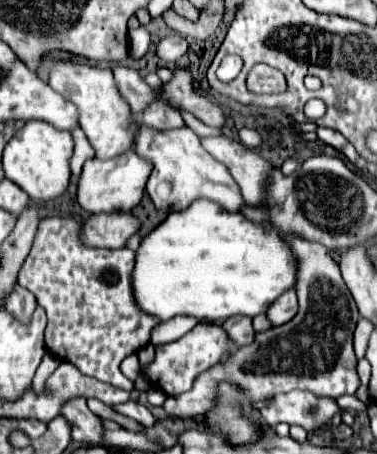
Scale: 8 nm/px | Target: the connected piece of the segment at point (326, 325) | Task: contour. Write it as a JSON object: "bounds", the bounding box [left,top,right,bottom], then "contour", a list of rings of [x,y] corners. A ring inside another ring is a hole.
{"bounds":[162,236,360,418],"contour":[[[282,236],[292,242],[292,250],[298,258],[298,314],[282,326],[258,332],[252,344],[238,348],[224,358],[224,362],[202,372],[186,394],[168,396],[162,408],[170,418],[192,418],[206,414],[216,406],[220,382],[230,382],[230,386],[242,390],[250,402],[266,400],[290,390],[308,390],[316,396],[334,400],[342,394],[354,394],[358,390],[360,380],[356,374],[356,356],[352,348],[358,308],[340,276],[340,268],[332,260],[330,252],[320,244],[310,244],[296,236]]]}

